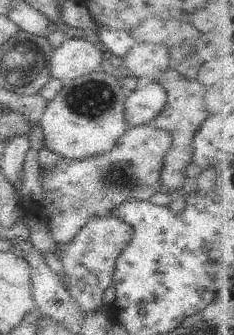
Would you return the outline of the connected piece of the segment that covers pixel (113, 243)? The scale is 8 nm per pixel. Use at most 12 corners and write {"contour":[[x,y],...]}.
{"contour":[[94,216],[59,251],[85,315],[104,308],[133,228]]}

